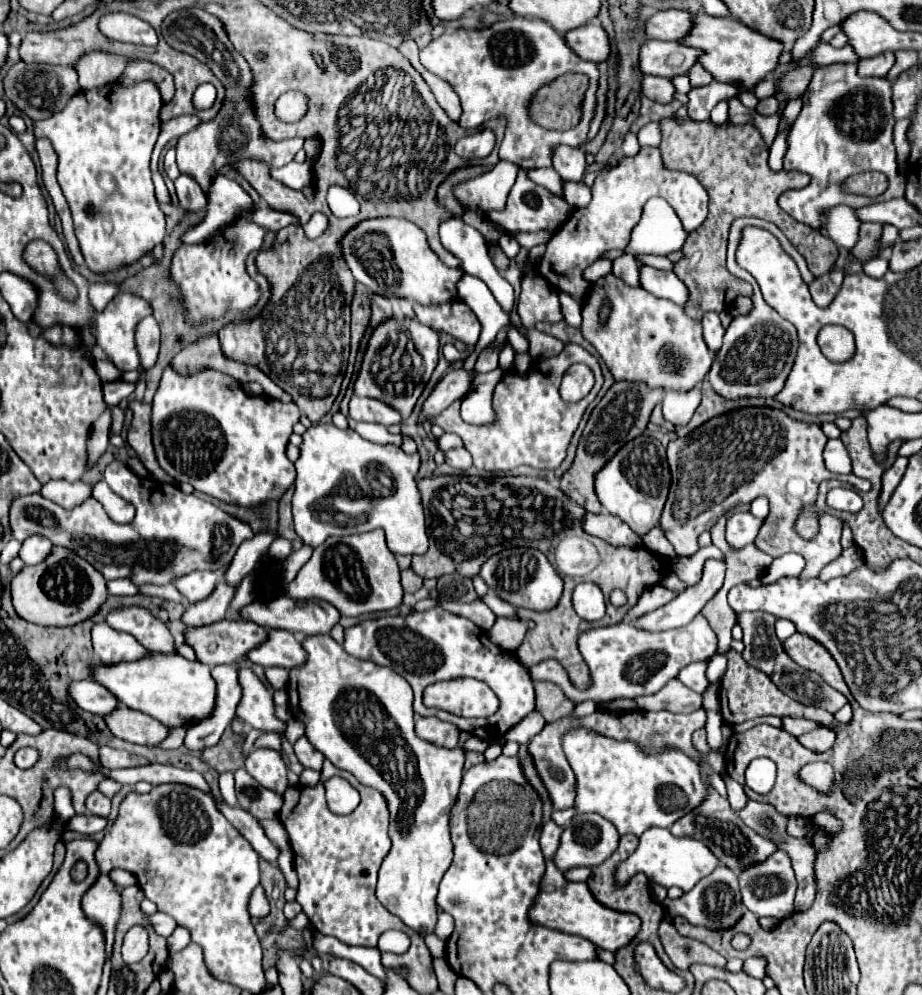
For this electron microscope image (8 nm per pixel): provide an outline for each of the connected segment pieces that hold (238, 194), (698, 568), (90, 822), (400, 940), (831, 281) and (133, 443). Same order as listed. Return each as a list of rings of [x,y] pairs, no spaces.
[[[218,175],[213,181],[207,199],[209,203],[207,203],[205,219],[181,237],[183,243],[201,243],[203,239],[207,239],[209,233],[219,229],[223,223],[237,219],[241,211],[253,207],[253,199],[249,197],[249,193],[237,181],[224,175]]]
[[[709,545],[700,548],[691,557],[678,557],[678,577],[687,583],[687,585],[695,585],[699,583],[701,575],[703,575],[703,565],[707,559],[724,559],[723,553],[715,547]]]
[[[75,815],[73,819],[67,821],[67,827],[81,835],[93,835],[107,827],[107,819],[97,817],[97,815]]]
[[[385,931],[379,937],[379,949],[389,953],[405,953],[409,949],[409,937],[403,931]]]
[[[833,267],[829,273],[815,277],[813,283],[809,283],[809,291],[811,291],[811,297],[817,307],[827,307],[835,299],[837,291],[841,289],[843,277],[845,277],[843,269]]]
[[[132,400],[128,402],[128,408],[133,412],[133,423],[127,435],[129,447],[137,453],[137,457],[143,461],[143,465],[149,469],[149,473],[159,483],[171,483],[173,477],[169,477],[161,469],[155,457],[155,449],[151,441],[151,405],[143,401]]]

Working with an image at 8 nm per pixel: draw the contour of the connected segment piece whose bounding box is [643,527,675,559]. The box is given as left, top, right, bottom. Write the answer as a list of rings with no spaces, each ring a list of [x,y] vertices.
[[[655,527],[651,529],[645,537],[643,537],[643,543],[647,549],[651,549],[655,555],[663,557],[663,559],[675,559],[675,551],[673,551],[673,545],[661,535],[661,529]]]

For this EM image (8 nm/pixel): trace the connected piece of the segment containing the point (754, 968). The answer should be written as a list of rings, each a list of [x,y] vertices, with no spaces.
[[[749,957],[747,961],[745,961],[745,965],[743,965],[743,971],[749,971],[749,975],[757,975],[757,979],[763,979],[767,973],[765,973],[765,969],[767,969],[767,961],[763,959],[763,957]]]

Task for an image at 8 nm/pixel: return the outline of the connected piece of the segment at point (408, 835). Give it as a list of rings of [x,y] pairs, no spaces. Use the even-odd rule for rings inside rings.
[[[331,635],[305,637],[303,647],[307,651],[305,667],[295,667],[289,671],[287,693],[291,711],[305,723],[305,735],[317,751],[321,751],[333,765],[353,773],[363,785],[377,787],[385,795],[391,811],[389,835],[393,847],[379,869],[377,899],[407,927],[425,937],[427,933],[435,931],[437,885],[453,859],[449,811],[459,793],[465,749],[447,749],[417,737],[413,723],[413,691],[409,683],[393,669],[351,657]]]

